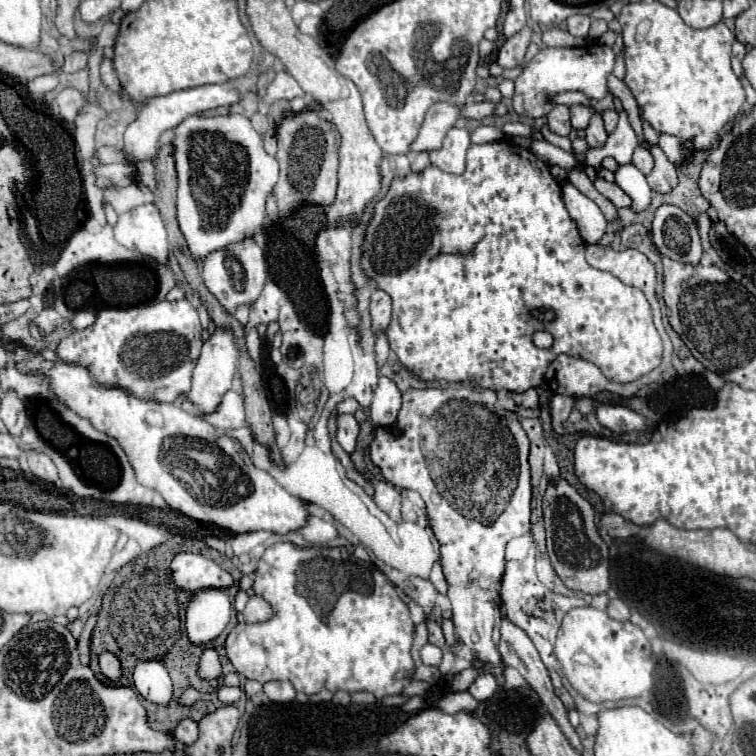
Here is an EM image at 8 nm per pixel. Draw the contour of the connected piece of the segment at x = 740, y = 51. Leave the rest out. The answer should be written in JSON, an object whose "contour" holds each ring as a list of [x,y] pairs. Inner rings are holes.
{"contour":[[[735,41],[735,45],[733,45],[733,55],[731,55],[731,61],[733,61],[733,71],[735,71],[739,77],[743,75],[741,61],[743,61],[743,57],[745,57],[745,53],[747,53],[747,47],[745,47],[743,43]]]}

